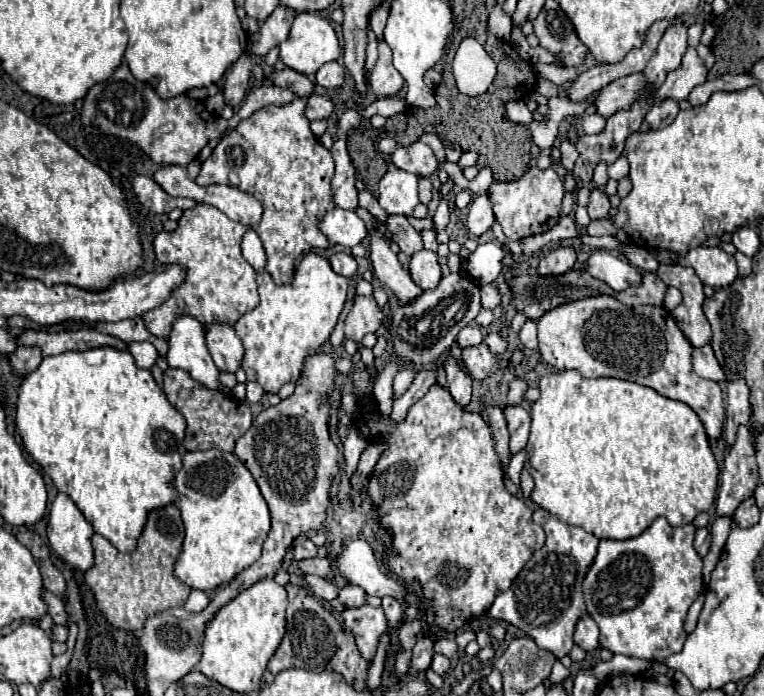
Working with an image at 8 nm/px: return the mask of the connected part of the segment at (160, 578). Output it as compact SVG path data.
M175 503L153 509L149 513L145 529L133 553L117 551L111 543L107 543L105 537L97 533L91 537L91 543L95 551L95 561L93 567L85 571L85 583L95 595L97 609L111 625L125 631L137 631L143 627L145 617L179 607L189 597L191 589L171 573L183 543L183 523Z

